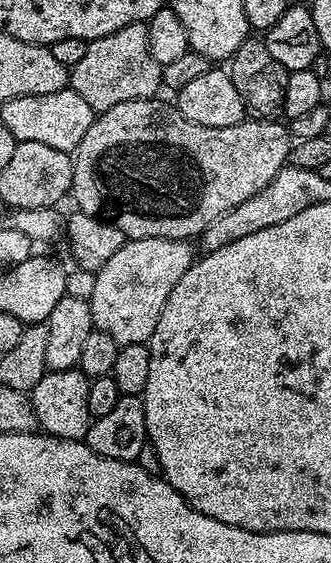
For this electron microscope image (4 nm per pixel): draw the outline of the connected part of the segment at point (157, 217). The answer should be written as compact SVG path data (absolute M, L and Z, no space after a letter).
M155 97L124 101L124 105L112 105L112 109L101 112L95 118L88 133L84 133L84 141L80 141L77 151L72 155L74 161L72 199L78 202L75 203L77 210L89 215L97 215L98 218L116 225L116 229L120 229L120 233L126 236L127 240L185 239L190 241L193 240L193 235L194 238L201 236L202 232L208 229L208 225L212 225L212 221L216 221L216 217L228 213L228 209L236 209L236 205L248 201L248 197L252 197L252 193L260 193L260 189L264 189L268 185L268 181L272 181L278 176L280 169L287 166L290 158L292 136L289 126L285 122L274 123L278 121L273 118L247 117L242 120L240 125L228 125L228 129L208 129L208 125L192 125L192 121L188 121L178 112L177 106L170 104L169 107L168 104L161 103L160 100L161 98Z

